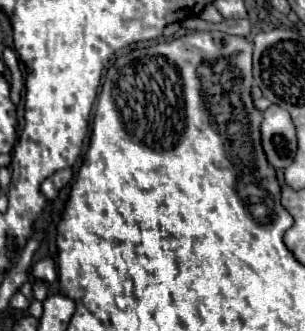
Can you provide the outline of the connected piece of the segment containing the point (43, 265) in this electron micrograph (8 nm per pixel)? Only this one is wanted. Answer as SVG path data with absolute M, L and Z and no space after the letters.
M52 258L38 261L32 266L32 274L45 282L53 283L57 280L56 264Z

